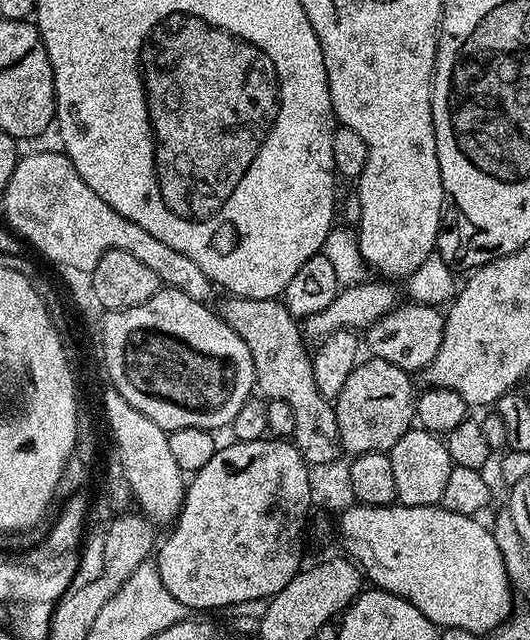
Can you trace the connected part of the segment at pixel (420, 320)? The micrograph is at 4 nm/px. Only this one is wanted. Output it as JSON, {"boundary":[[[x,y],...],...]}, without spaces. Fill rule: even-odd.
{"boundary":[[[402,302],[383,317],[379,317],[379,321],[372,323],[364,332],[363,339],[364,342],[365,339],[369,342],[368,354],[372,358],[391,361],[391,365],[399,365],[399,369],[410,373],[424,372],[433,362],[435,353],[439,353],[439,345],[443,341],[445,315],[436,306],[406,302]]]}

